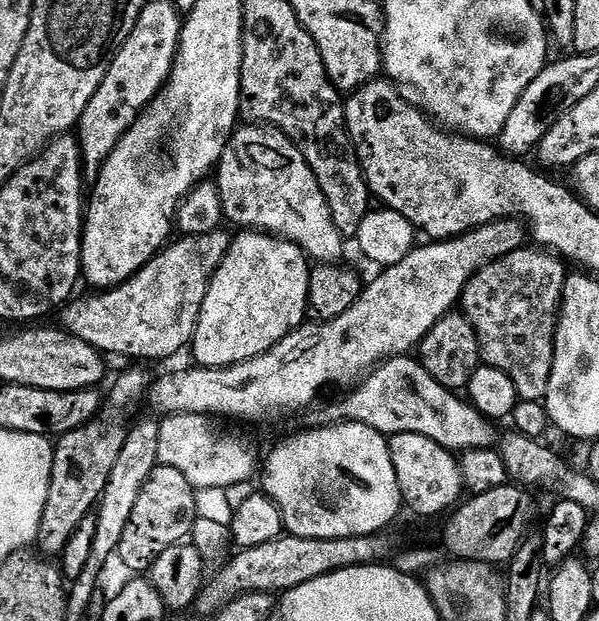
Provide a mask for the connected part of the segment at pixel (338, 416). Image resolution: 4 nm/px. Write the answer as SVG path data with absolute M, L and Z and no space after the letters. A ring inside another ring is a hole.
M403 356L400 358L390 358L383 362L381 366L375 366L365 378L361 379L349 391L350 394L343 402L338 402L335 406L330 406L326 414L331 423L347 421L359 422L373 430L379 430L384 436L395 434L415 434L416 436L428 436L428 440L436 440L436 444L443 446L445 450L451 452L473 452L475 450L486 450L494 442L494 430L489 421L483 418L469 401L462 402L457 393L448 391L438 383L435 378L422 367L421 361L414 356Z

